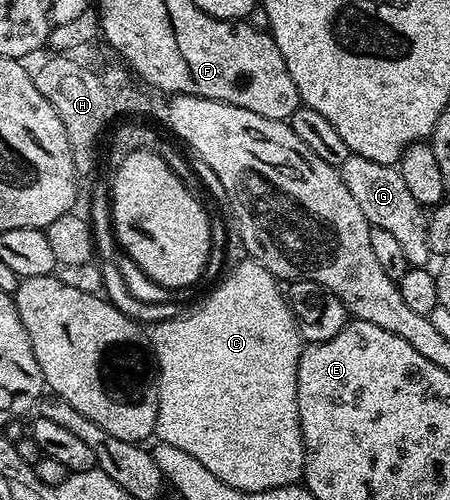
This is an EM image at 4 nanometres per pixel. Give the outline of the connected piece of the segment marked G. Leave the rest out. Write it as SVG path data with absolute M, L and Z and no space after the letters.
M352 155L340 166L340 172L344 187L348 187L348 191L352 191L352 199L360 203L360 211L364 211L364 219L368 219L370 226L389 231L399 241L400 248L404 250L404 259L408 259L411 267L429 266L432 254L426 231L428 217L423 206L418 205L416 199L412 199L397 168Z

